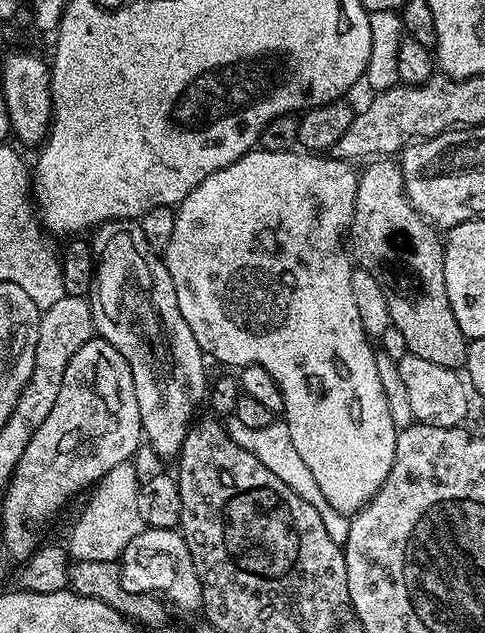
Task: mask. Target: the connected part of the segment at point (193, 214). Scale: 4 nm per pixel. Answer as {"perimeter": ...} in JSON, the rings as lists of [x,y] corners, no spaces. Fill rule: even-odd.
{"perimeter":[[[255,150],[248,152],[236,162],[232,162],[232,166],[224,166],[224,170],[216,170],[216,174],[204,178],[204,182],[200,182],[200,186],[196,186],[196,190],[192,190],[192,194],[185,196],[182,203],[177,205],[175,212],[178,213],[174,216],[174,225],[170,228],[170,241],[166,244],[166,252],[164,251],[168,274],[172,274],[172,286],[176,286],[176,302],[180,302],[180,314],[184,314],[184,322],[188,322],[188,330],[192,330],[192,338],[196,338],[196,342],[202,347],[203,353],[210,355],[211,352],[220,363],[231,364],[234,367],[231,369],[241,370],[250,364],[255,364],[256,366],[264,366],[264,370],[268,370],[268,374],[272,374],[272,378],[276,378],[276,386],[280,386],[280,394],[284,398],[284,423],[288,426],[288,434],[292,434],[292,443],[296,445],[296,451],[300,453],[300,458],[304,458],[308,470],[312,470],[312,474],[320,486],[320,491],[324,493],[324,498],[328,498],[328,506],[347,514],[359,512],[378,493],[380,486],[384,486],[384,478],[388,478],[388,470],[392,470],[392,462],[396,454],[396,438],[399,434],[399,429],[395,428],[392,422],[392,414],[388,414],[388,398],[384,398],[384,386],[380,386],[380,374],[376,374],[375,345],[370,345],[373,344],[371,337],[367,336],[360,326],[360,313],[356,310],[356,302],[352,298],[352,274],[355,265],[352,263],[352,256],[348,251],[344,233],[349,229],[356,206],[356,190],[358,189],[360,172],[357,167],[354,169],[354,166],[349,160],[337,160],[329,154],[315,154],[305,150],[291,150],[288,152]]]}

